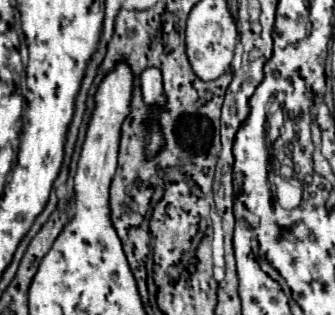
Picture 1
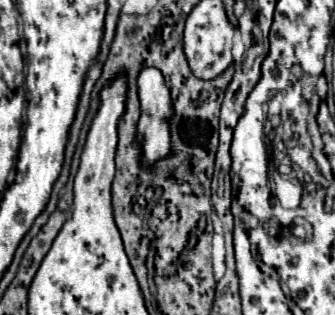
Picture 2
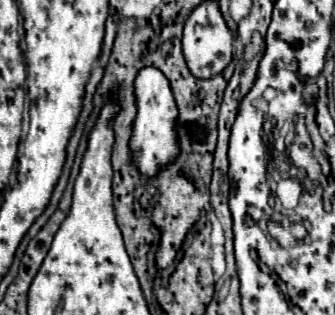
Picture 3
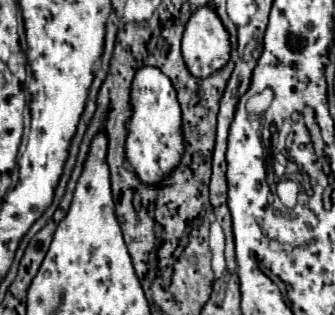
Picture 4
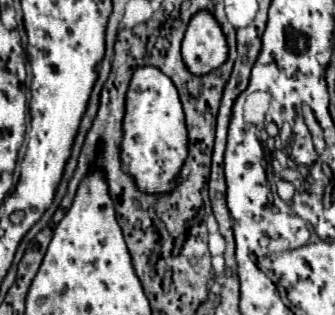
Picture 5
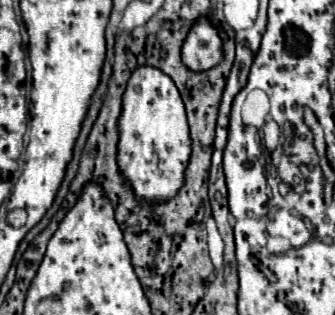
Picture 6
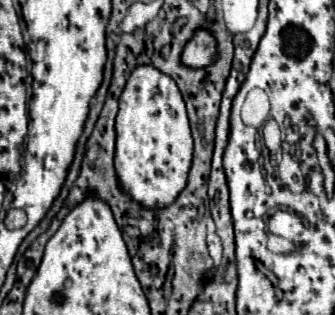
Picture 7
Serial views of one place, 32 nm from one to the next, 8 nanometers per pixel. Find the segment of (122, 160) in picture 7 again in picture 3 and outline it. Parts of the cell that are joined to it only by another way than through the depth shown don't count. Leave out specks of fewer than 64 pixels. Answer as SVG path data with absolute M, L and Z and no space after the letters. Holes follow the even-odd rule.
M142 68L136 76L136 104L138 116L132 134L132 156L138 170L146 176L154 176L162 166L170 164L176 158L176 134L172 132L176 122L176 104L166 76L158 68Z

